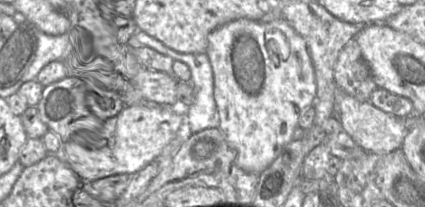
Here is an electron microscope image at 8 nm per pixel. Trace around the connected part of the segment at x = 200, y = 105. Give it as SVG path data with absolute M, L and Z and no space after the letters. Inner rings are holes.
M139 27L136 29L134 39L136 42L145 44L189 67L191 71L190 83L194 89L195 101L186 111L184 131L194 134L204 129L217 127L214 77L207 54L177 52Z

